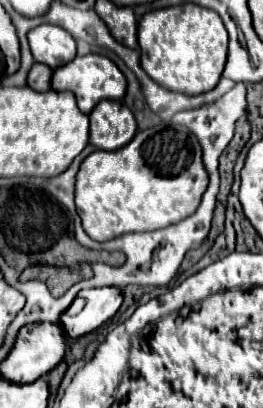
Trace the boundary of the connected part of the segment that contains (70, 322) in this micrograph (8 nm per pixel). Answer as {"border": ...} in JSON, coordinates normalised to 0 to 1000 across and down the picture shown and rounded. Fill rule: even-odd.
{"border":[[[342,706],[289,725],[289,740],[228,775],[228,799],[251,828],[304,828],[403,784],[418,784],[464,745],[464,716],[449,706]]]}

